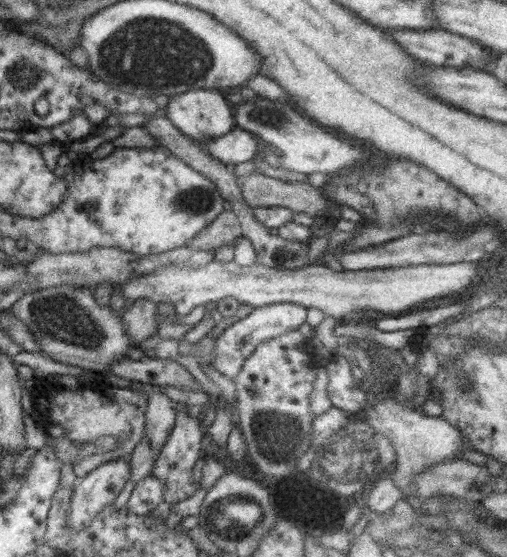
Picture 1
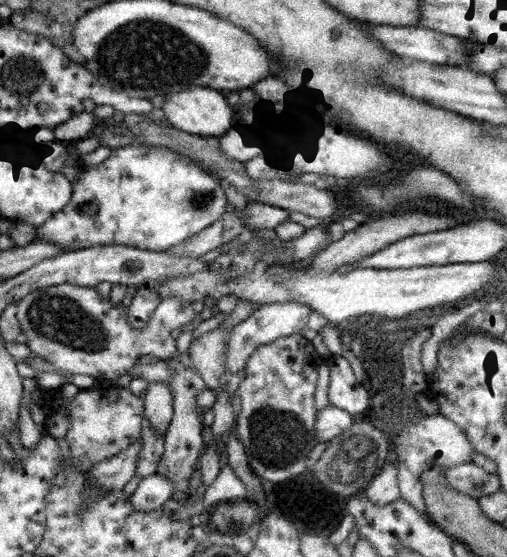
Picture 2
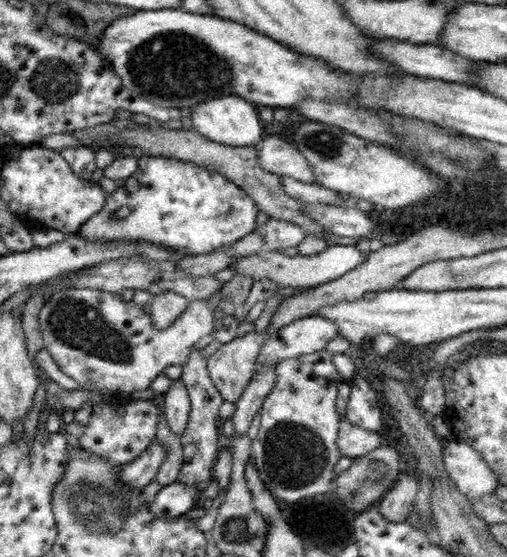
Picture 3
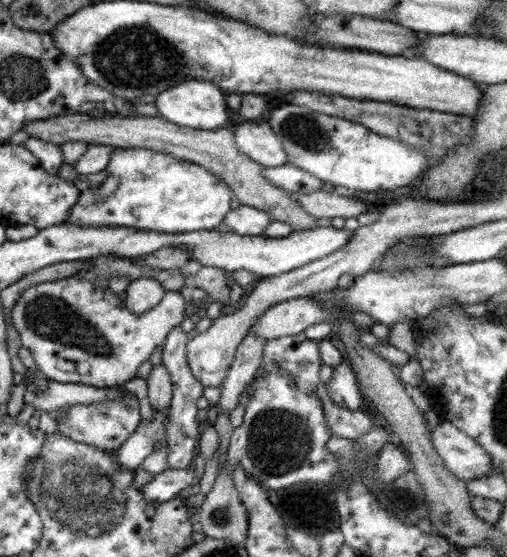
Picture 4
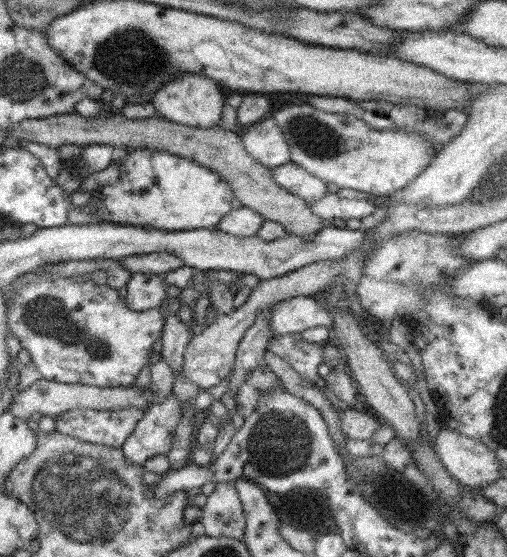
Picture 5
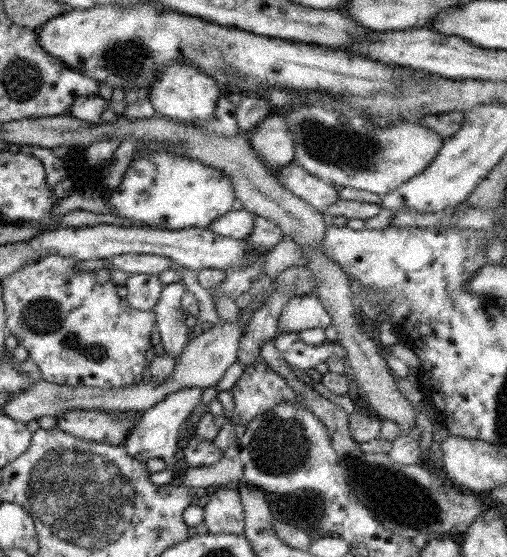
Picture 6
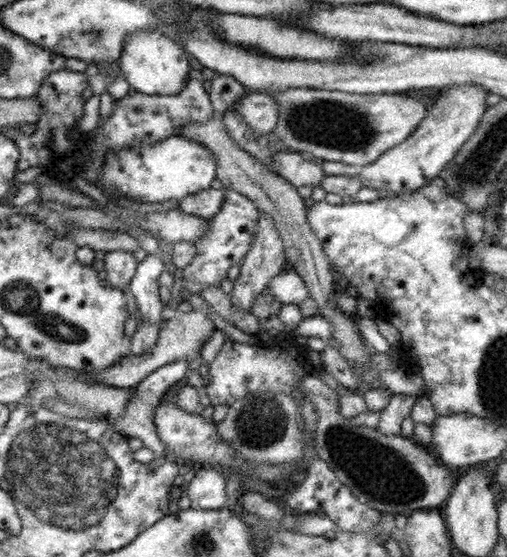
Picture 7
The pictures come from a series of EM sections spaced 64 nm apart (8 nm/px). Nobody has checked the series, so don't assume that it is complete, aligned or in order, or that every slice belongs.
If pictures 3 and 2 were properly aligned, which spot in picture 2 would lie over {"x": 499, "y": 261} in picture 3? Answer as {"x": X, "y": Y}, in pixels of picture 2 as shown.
{"x": 474, "y": 235}

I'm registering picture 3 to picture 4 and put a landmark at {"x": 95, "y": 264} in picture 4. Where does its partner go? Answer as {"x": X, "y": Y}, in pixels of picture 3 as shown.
{"x": 119, "y": 272}

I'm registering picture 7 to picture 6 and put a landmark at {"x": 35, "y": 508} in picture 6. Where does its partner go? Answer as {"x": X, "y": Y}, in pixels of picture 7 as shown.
{"x": 17, "y": 488}

